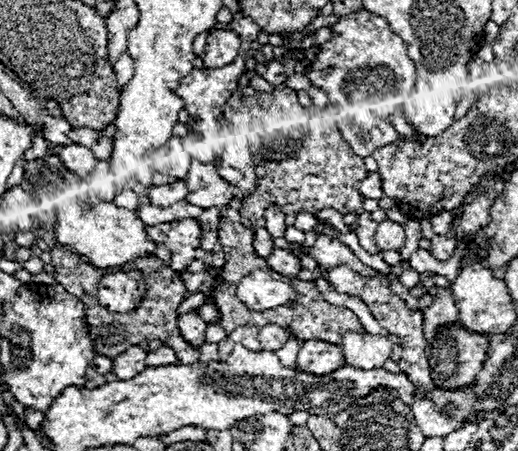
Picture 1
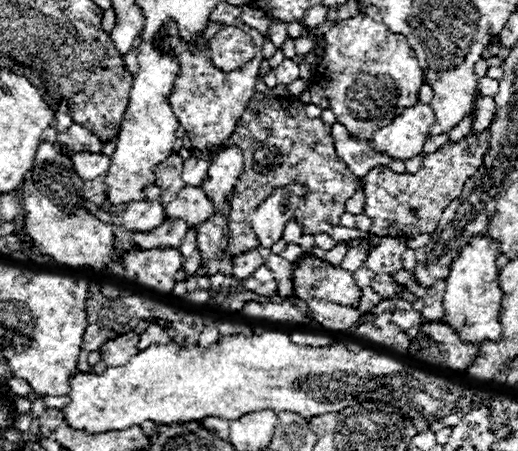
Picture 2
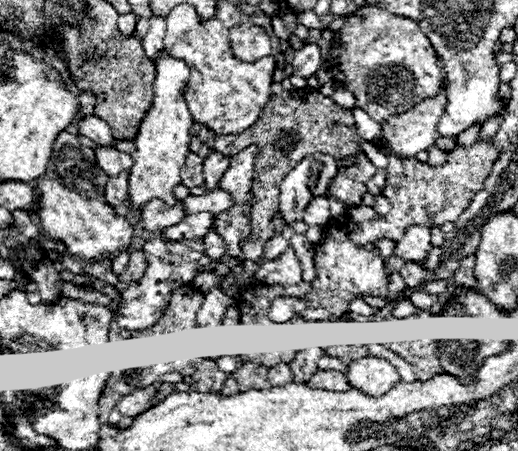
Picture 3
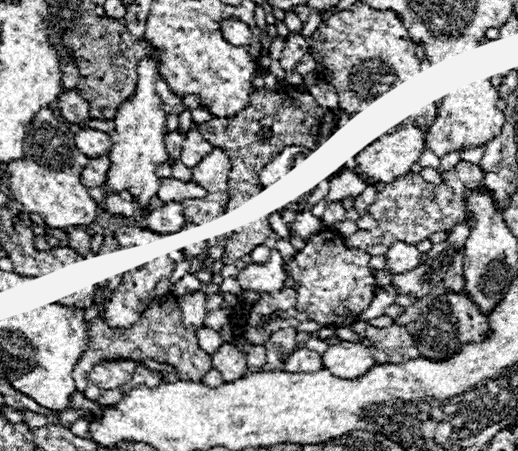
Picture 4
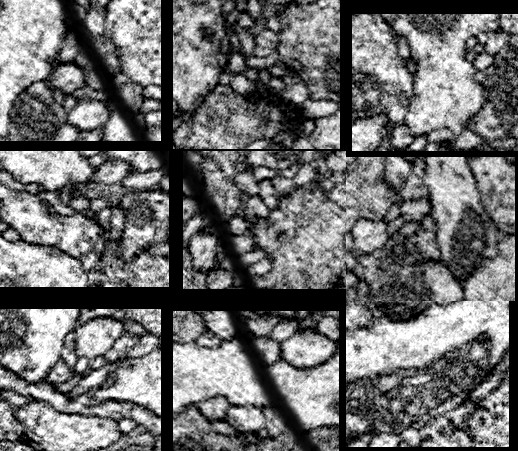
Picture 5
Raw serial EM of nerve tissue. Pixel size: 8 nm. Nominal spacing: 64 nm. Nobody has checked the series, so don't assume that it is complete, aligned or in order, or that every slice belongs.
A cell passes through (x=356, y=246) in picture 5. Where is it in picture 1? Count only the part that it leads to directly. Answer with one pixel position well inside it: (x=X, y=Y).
(x=390, y=235)

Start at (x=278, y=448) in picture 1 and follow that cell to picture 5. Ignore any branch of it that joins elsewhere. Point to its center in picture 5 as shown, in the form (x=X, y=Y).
(x=247, y=420)

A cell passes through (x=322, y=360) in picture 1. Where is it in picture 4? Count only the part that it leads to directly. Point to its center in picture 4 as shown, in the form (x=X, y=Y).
(x=303, y=360)

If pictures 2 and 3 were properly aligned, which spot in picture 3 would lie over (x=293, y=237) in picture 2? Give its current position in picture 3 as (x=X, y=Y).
(x=317, y=219)

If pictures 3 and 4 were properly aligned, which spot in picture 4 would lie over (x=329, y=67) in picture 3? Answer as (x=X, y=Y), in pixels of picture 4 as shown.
(x=311, y=61)

